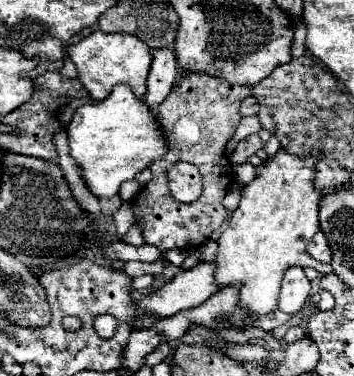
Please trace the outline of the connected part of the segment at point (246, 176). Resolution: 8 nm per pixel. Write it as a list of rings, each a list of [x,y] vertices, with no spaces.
[[[241,163],[241,165],[237,165],[235,167],[235,179],[239,181],[239,183],[243,183],[243,185],[247,185],[247,183],[251,183],[253,179],[255,179],[255,167],[251,165],[251,163]]]

